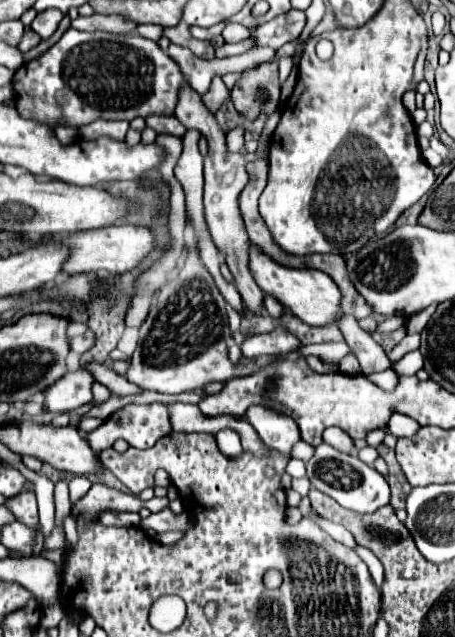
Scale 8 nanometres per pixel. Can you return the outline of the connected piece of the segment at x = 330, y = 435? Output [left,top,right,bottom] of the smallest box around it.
[323,427,353,453]

